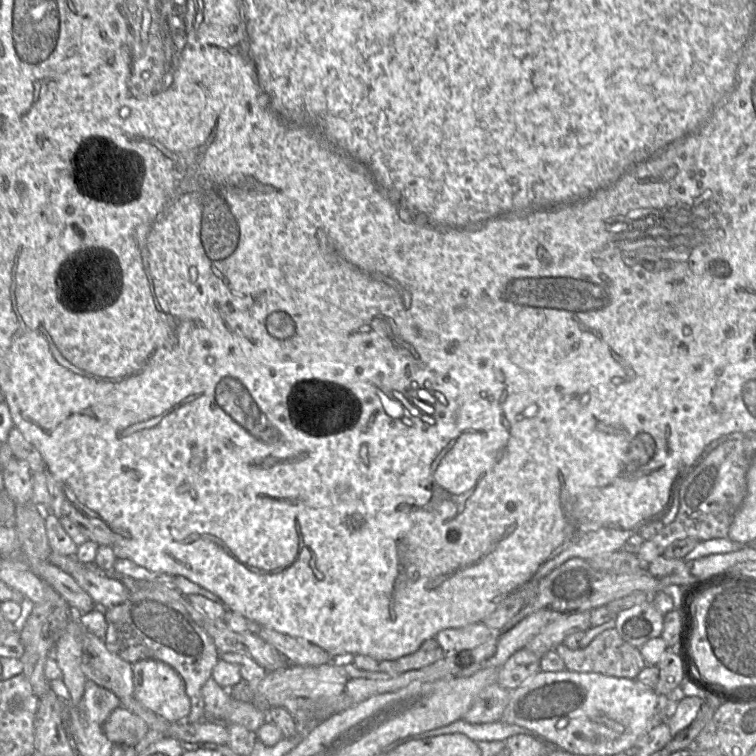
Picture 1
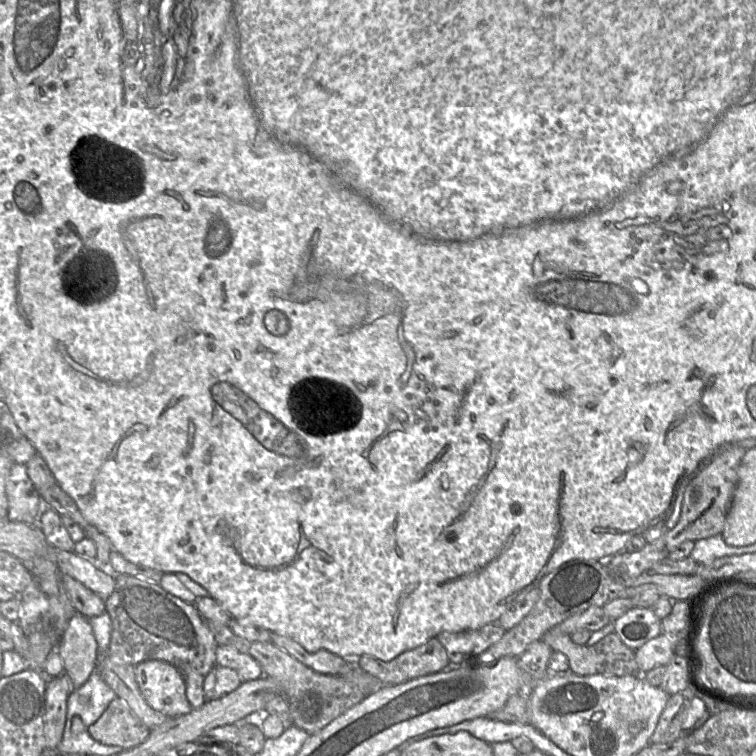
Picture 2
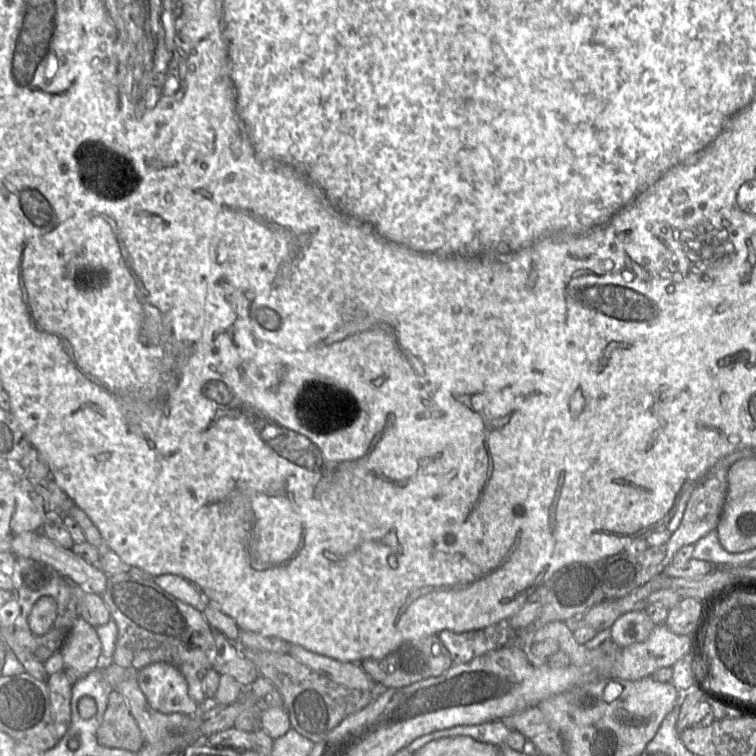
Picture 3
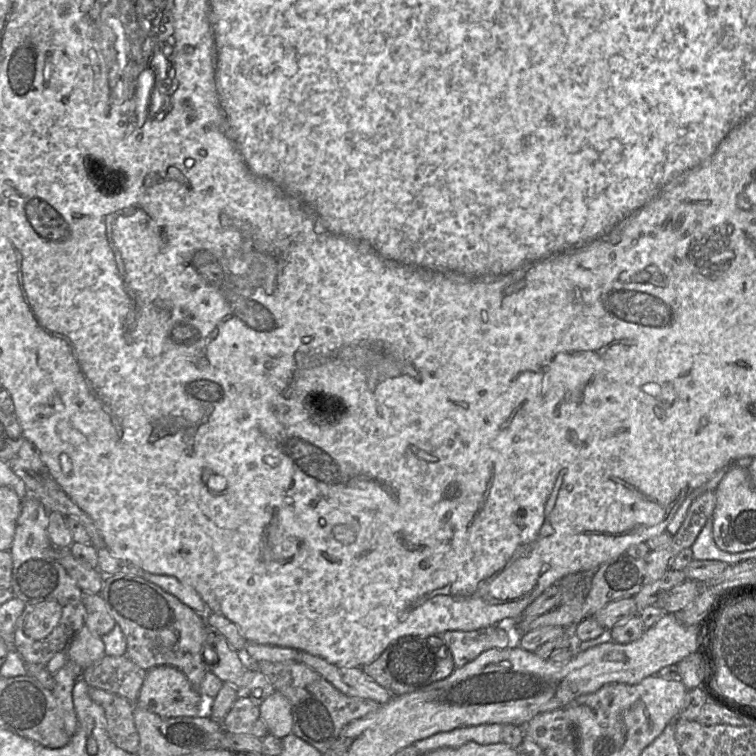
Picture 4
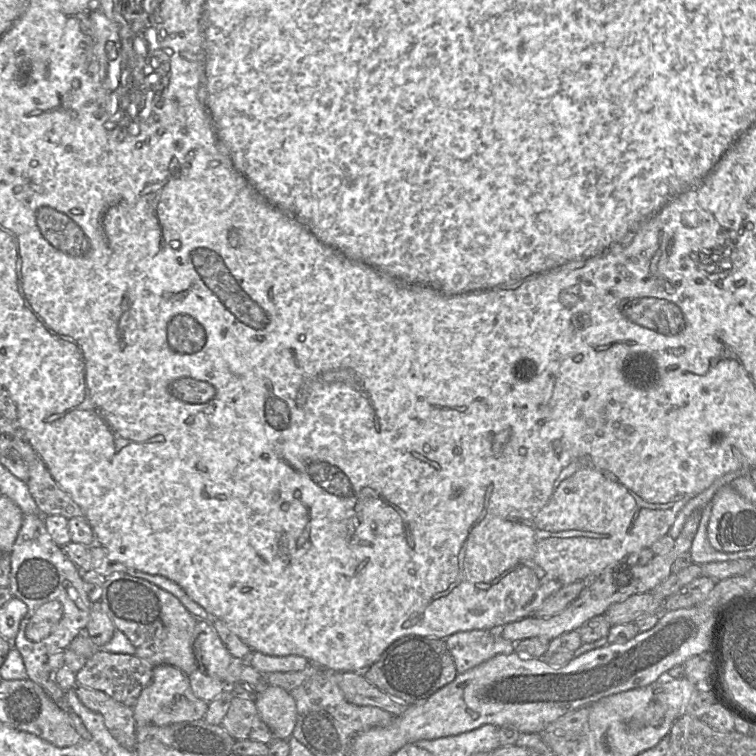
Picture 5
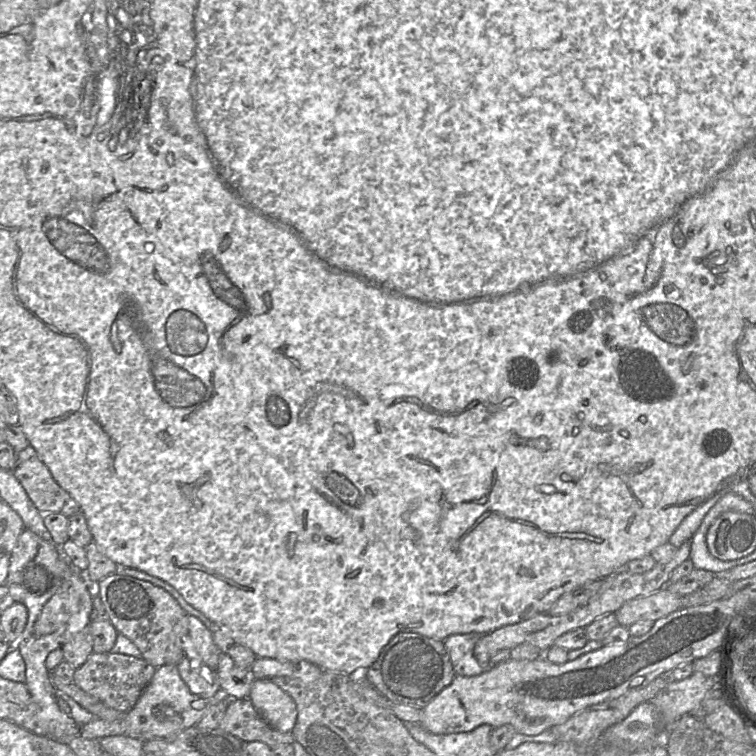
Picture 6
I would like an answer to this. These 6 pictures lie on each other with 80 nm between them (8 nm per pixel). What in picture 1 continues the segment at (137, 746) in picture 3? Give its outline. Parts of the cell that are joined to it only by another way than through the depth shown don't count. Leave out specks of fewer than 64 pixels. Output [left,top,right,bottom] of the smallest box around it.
[102,706,149,747]

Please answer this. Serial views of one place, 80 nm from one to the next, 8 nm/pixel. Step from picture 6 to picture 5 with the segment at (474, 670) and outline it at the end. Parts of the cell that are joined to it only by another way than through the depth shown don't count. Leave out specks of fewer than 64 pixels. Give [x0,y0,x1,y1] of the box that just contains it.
[444,628,515,673]

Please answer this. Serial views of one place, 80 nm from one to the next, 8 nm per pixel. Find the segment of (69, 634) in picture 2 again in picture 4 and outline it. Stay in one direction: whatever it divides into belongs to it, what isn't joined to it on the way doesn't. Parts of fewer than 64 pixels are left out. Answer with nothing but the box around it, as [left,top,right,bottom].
[65,625,105,669]

